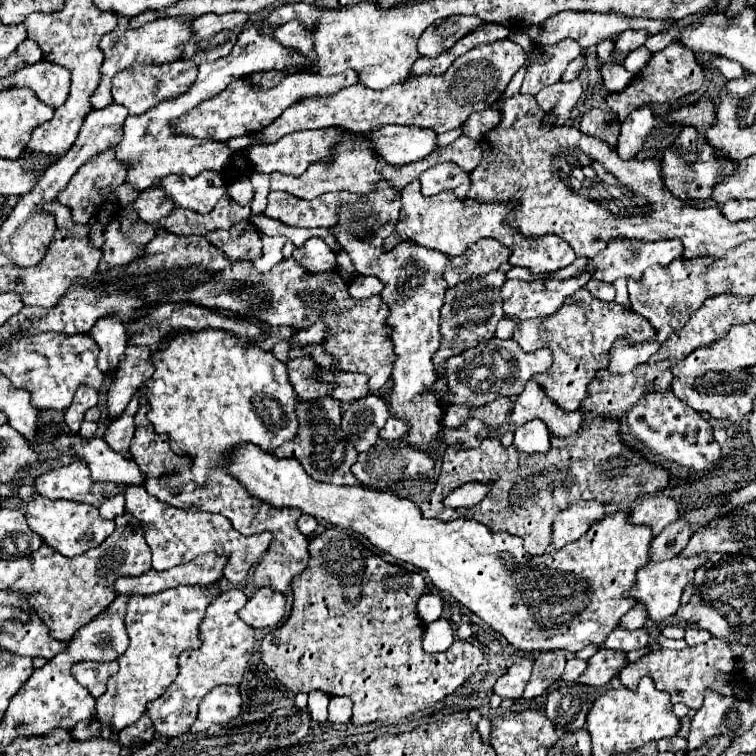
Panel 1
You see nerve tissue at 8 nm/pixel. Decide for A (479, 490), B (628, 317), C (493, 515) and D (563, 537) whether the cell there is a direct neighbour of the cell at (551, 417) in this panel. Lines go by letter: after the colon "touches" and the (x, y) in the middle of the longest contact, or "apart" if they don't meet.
A: apart
B: touches (551, 399)
C: touches (573, 432)
D: apart

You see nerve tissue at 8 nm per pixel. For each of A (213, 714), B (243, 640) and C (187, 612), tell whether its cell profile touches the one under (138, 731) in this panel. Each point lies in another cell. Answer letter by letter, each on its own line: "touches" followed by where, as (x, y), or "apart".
A: apart
B: touches (151, 723)
C: touches (130, 725)

